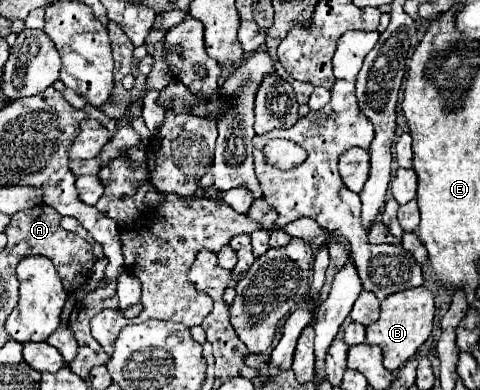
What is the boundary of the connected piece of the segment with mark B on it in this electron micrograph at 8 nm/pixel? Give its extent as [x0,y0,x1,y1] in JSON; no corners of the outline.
[366,286,434,372]

